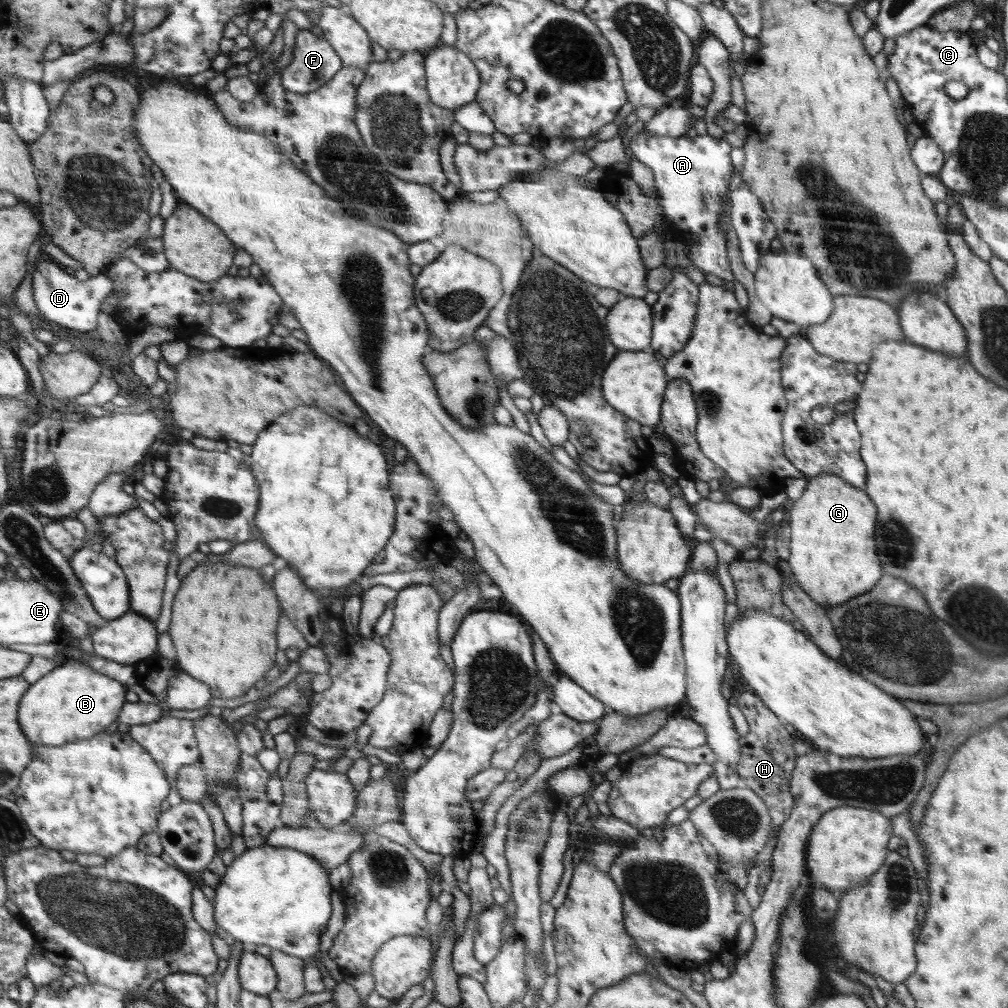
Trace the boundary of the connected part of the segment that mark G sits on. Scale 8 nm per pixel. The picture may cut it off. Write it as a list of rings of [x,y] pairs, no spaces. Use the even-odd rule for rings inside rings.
[[[834,473],[807,478],[800,498],[787,506],[791,525],[790,565],[802,590],[827,610],[868,593],[882,578],[882,566],[874,546],[876,506],[861,488]]]

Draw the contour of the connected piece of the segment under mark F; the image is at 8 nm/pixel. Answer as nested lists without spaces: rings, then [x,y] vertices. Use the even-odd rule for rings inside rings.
[[[300,29],[294,40],[292,62],[282,69],[282,85],[298,94],[306,94],[318,90],[329,82],[343,67],[340,55],[323,37],[314,35],[311,29]]]

